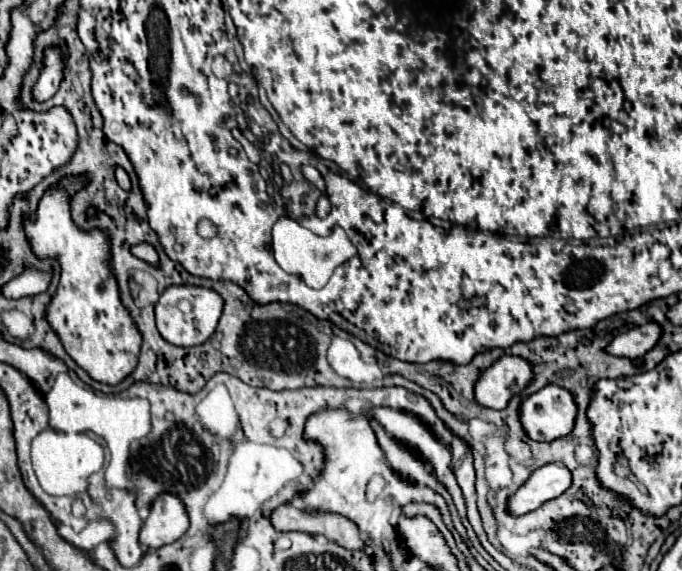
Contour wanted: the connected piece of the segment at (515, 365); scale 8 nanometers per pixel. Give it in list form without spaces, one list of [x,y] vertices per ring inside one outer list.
[[[502,356],[492,366],[480,372],[474,384],[474,400],[486,408],[502,408],[510,400],[510,396],[522,392],[530,378],[532,370],[528,362],[514,356]]]

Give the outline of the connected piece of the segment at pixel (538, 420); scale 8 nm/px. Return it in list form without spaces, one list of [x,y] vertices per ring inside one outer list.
[[[544,386],[520,404],[520,424],[526,436],[536,442],[550,442],[570,434],[574,418],[574,398],[560,386]]]

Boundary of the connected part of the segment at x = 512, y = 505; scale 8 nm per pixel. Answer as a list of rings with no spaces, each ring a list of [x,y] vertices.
[[[546,464],[530,474],[530,478],[508,498],[510,516],[522,516],[536,510],[542,502],[558,498],[570,486],[570,472],[558,464]]]

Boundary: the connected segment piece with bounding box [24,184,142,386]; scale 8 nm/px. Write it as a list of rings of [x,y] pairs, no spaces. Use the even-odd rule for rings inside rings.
[[[62,184],[58,190],[48,190],[34,218],[24,220],[24,230],[38,258],[54,256],[62,268],[60,284],[48,310],[52,330],[60,336],[70,358],[86,370],[92,380],[114,386],[134,372],[142,336],[128,310],[120,304],[118,286],[114,286],[114,278],[110,278],[110,270],[106,270],[106,258],[110,258],[110,254],[106,254],[106,250],[110,250],[106,246],[106,234],[102,234],[102,230],[78,230],[70,218],[68,198],[70,194]]]

